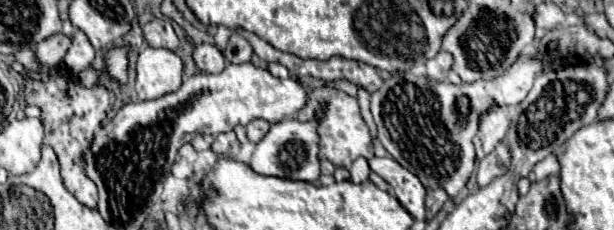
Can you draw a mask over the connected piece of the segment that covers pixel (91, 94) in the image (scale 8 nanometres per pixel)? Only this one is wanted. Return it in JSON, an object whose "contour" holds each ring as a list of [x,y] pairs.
{"contour":[[[68,73],[52,77],[48,83],[26,79],[26,103],[36,105],[42,109],[42,123],[44,123],[44,143],[54,147],[60,159],[60,171],[66,189],[86,207],[98,207],[98,191],[94,181],[90,181],[84,173],[82,155],[92,143],[94,131],[100,127],[102,119],[108,115],[114,95],[104,87],[84,89],[78,85],[76,77],[68,77]]]}

